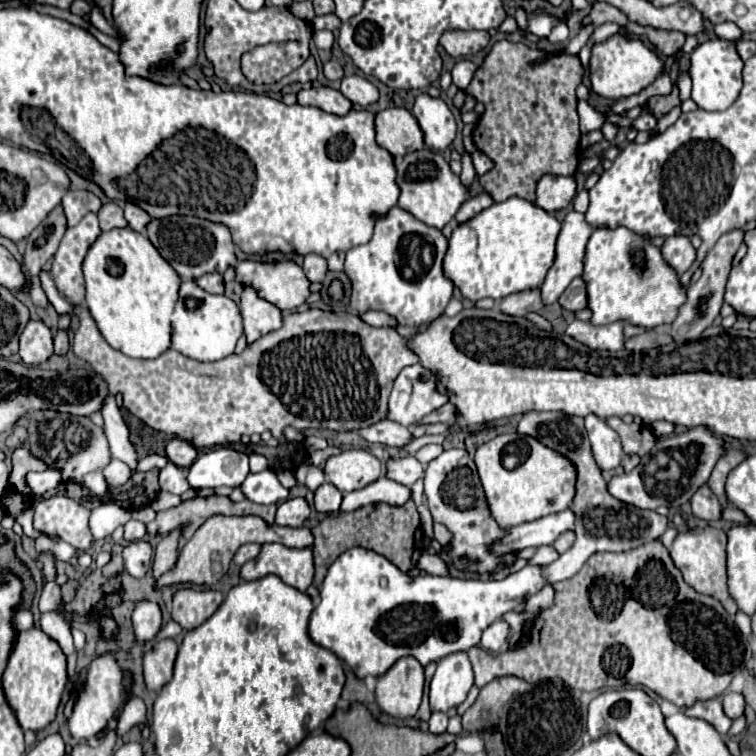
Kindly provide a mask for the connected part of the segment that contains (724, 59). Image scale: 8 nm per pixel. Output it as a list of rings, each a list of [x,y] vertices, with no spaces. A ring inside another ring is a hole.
[[[715,38],[699,44],[691,54],[691,68],[689,68],[693,80],[691,98],[703,110],[727,110],[741,92],[741,70],[743,62],[737,56],[733,42]]]

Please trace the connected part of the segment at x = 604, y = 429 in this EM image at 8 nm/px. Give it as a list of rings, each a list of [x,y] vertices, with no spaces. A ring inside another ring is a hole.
[[[589,414],[585,418],[585,428],[593,446],[593,456],[601,470],[613,470],[621,464],[621,440],[617,432],[605,422],[605,418],[599,418],[597,414]]]

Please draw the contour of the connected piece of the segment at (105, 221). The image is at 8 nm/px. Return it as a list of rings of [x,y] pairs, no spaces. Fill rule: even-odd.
[[[115,202],[103,204],[101,210],[99,210],[99,224],[101,224],[103,232],[113,230],[113,228],[125,228],[127,220],[123,216],[123,208],[119,204],[115,204]]]

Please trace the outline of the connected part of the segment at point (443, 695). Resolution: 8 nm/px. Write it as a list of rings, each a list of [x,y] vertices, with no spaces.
[[[455,652],[437,662],[429,686],[429,702],[433,712],[447,712],[459,706],[473,686],[473,668],[467,652]]]

